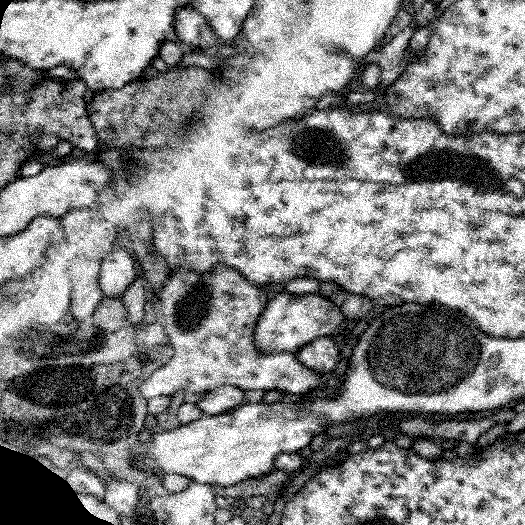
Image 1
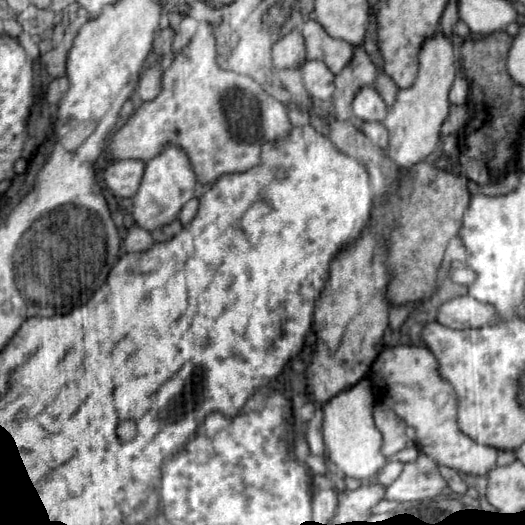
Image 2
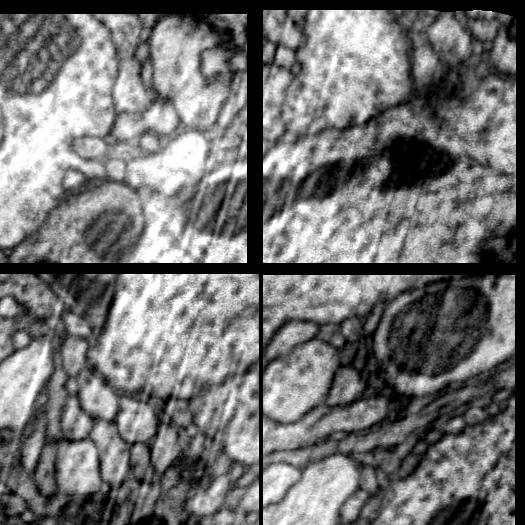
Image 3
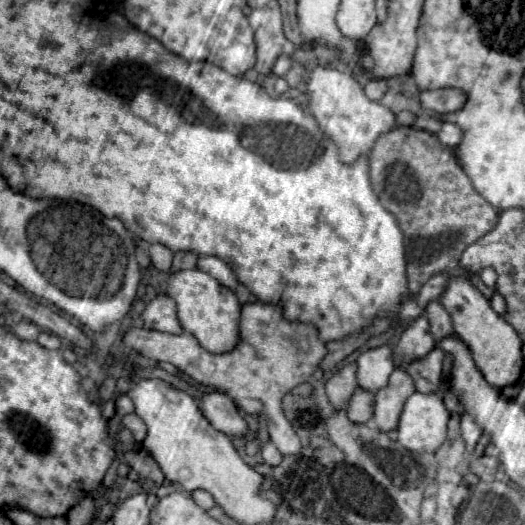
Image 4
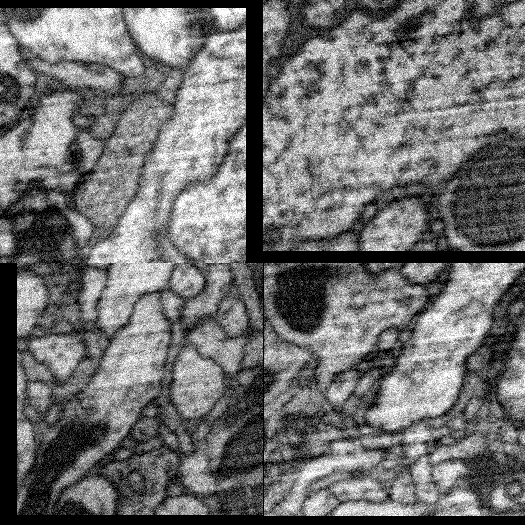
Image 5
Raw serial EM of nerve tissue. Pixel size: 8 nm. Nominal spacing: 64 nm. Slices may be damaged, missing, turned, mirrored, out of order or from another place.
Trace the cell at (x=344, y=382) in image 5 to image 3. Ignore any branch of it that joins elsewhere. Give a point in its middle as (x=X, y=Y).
(x=224, y=519)

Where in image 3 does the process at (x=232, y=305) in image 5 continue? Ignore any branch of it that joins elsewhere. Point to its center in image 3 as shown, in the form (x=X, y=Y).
(x=138, y=423)

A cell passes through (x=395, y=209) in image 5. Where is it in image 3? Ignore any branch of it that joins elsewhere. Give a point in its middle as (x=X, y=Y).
(x=290, y=387)

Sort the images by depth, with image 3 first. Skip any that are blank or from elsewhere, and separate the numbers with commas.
3, 4, 1, 2, 5

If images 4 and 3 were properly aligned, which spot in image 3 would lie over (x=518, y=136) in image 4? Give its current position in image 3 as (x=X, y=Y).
(x=2, y=174)

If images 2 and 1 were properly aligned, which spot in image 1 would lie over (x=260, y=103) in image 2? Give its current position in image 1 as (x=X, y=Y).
(x=174, y=299)

